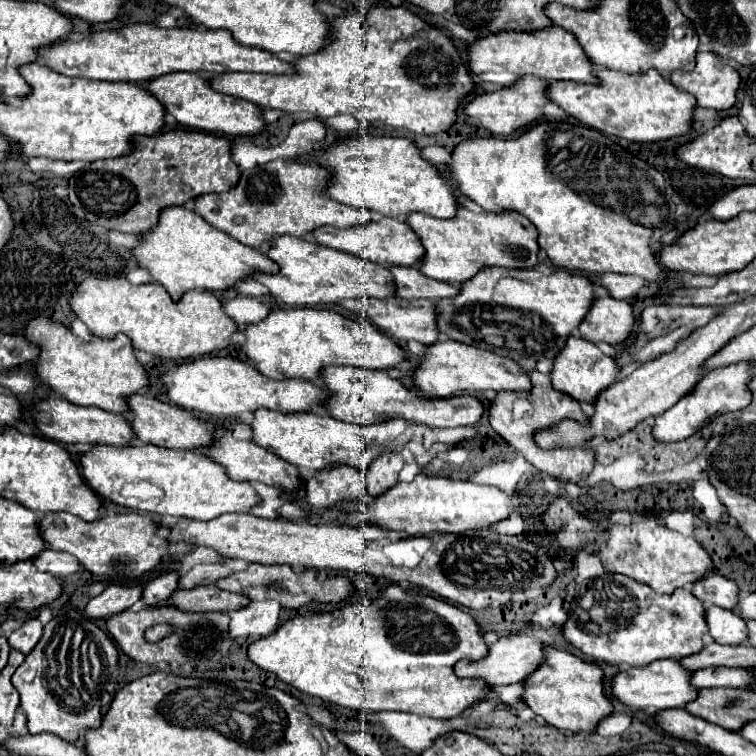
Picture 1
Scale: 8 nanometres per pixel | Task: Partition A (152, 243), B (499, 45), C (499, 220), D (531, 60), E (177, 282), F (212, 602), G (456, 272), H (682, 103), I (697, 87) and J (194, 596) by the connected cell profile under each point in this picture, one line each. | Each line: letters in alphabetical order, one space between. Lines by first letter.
A E
B D
C G
F J
H
I

